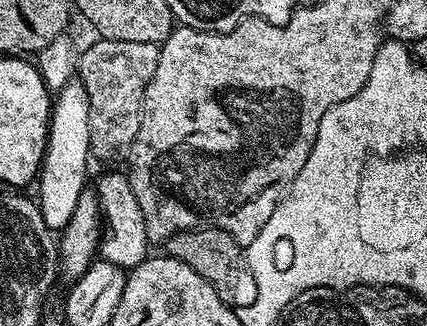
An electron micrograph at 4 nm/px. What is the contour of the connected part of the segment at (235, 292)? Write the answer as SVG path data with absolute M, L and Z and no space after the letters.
M191 228L187 232L177 232L170 236L164 241L163 248L179 262L187 262L187 266L191 266L195 274L207 278L215 294L219 294L219 298L223 298L223 302L230 308L236 310L255 302L255 278L249 273L242 245L231 234L218 228Z

